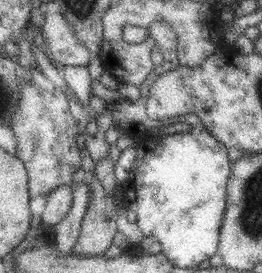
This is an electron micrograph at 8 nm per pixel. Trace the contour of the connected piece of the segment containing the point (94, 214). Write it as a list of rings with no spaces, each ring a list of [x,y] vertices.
[[[98,179],[89,181],[89,184],[90,196],[75,245],[72,247],[75,256],[102,255],[118,232],[115,229],[118,211],[115,210],[112,199],[105,193]]]

